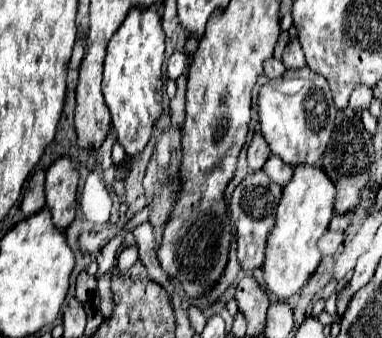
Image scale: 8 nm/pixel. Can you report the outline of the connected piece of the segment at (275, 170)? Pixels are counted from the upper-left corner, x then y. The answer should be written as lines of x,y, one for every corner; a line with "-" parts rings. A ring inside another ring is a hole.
271,155
271,157
267,159
263,171
265,171
265,175
267,175
271,181
275,181
277,185
285,185
285,183
291,179
291,175
293,175
293,167
287,165
287,163
283,163
277,155

